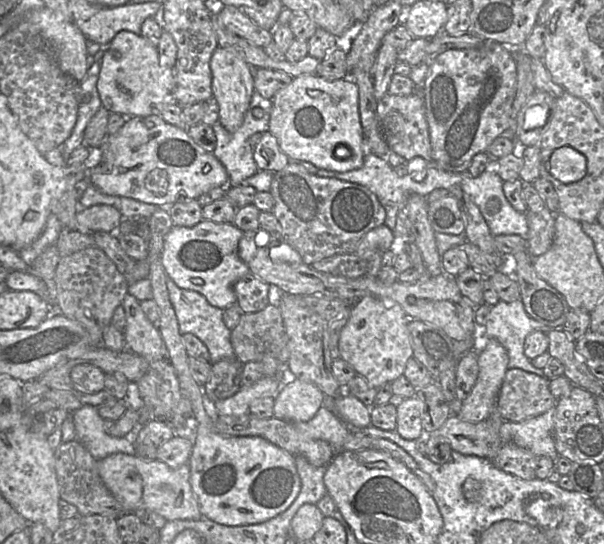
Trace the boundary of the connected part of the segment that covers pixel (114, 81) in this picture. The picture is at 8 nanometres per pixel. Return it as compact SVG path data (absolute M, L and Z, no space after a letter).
M120 31L115 35L102 58L97 81L97 90L105 109L126 118L147 117L156 113L158 104L172 97L174 88L174 68L161 64L157 47L131 31Z

